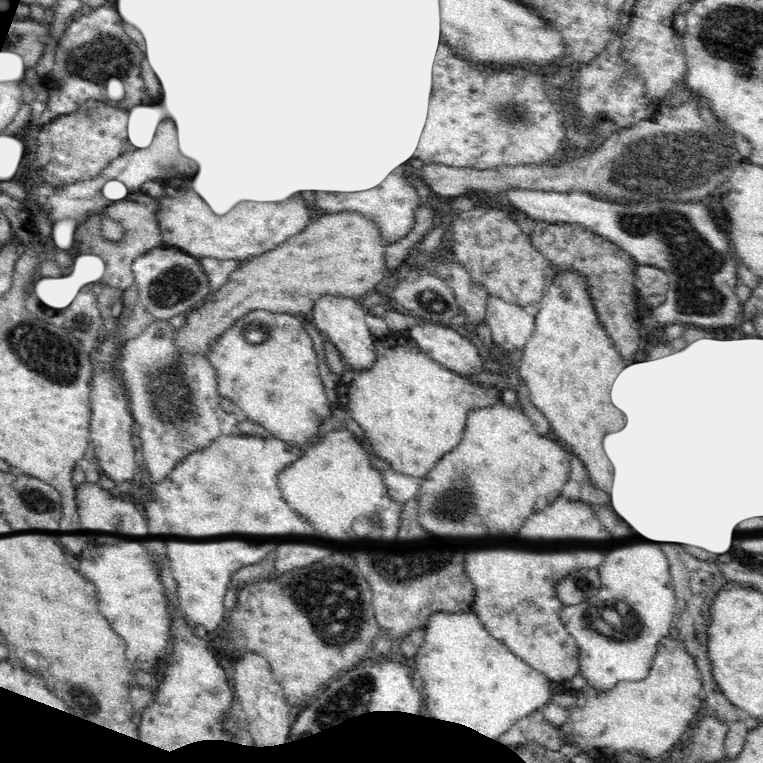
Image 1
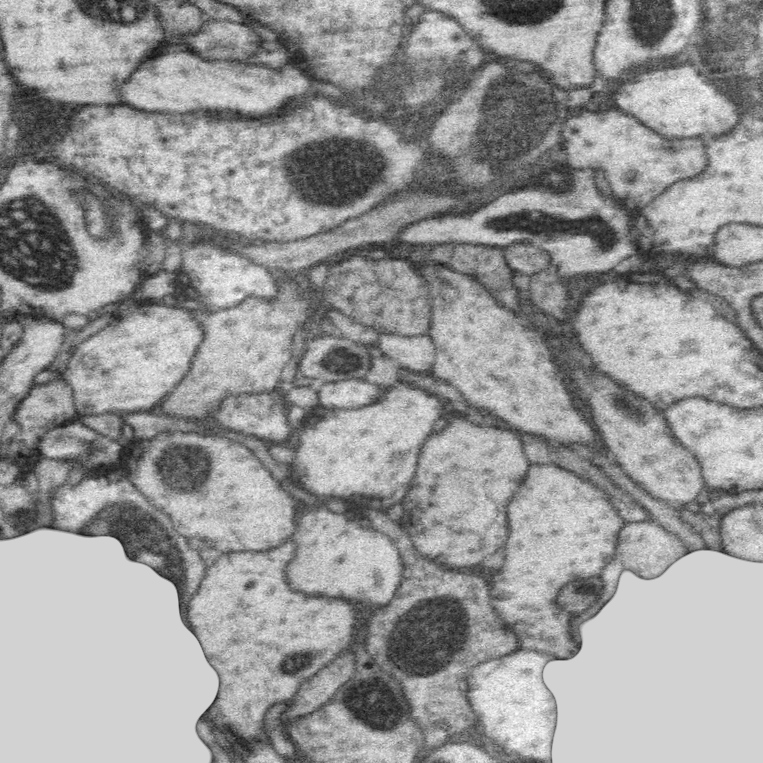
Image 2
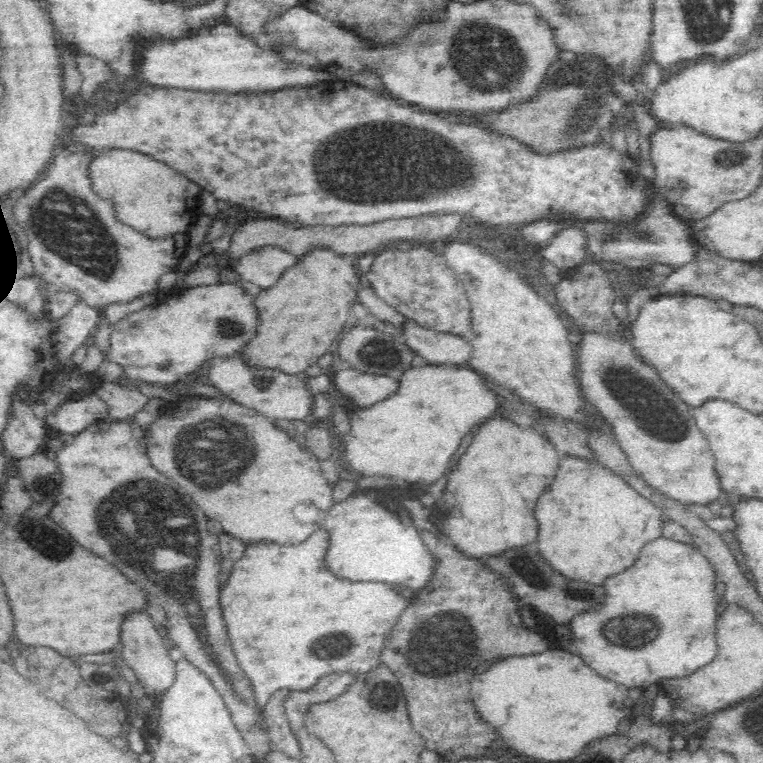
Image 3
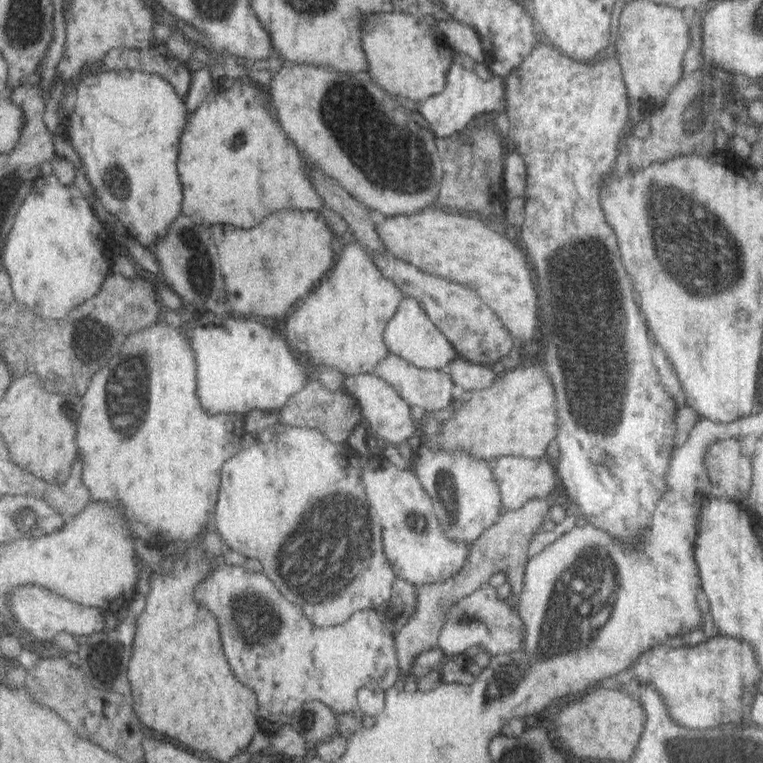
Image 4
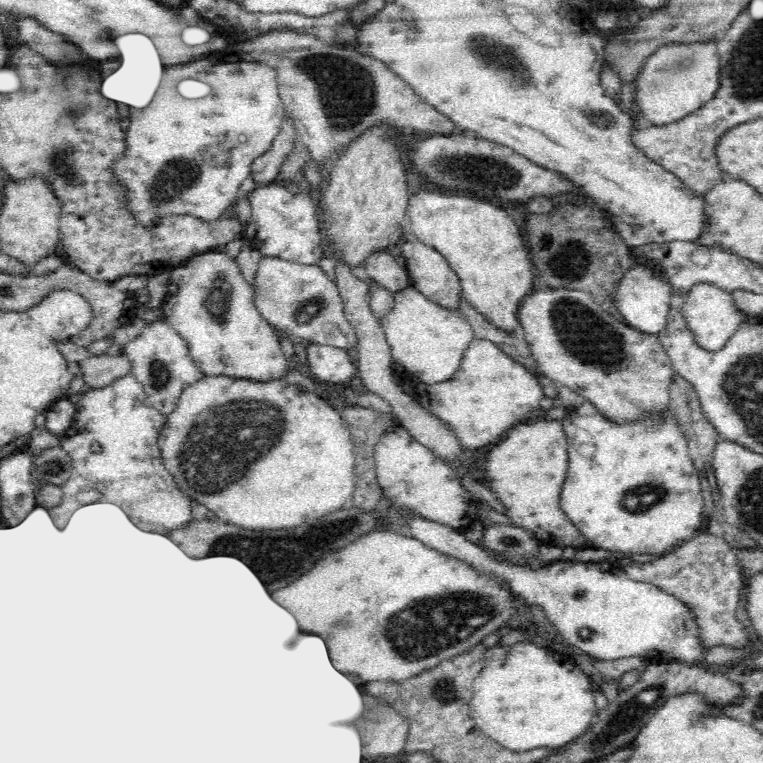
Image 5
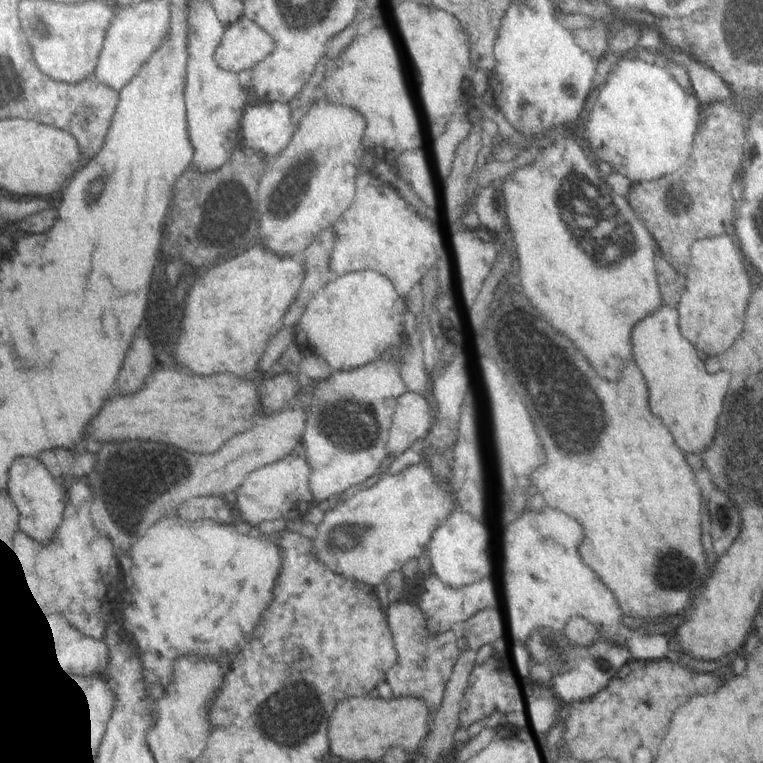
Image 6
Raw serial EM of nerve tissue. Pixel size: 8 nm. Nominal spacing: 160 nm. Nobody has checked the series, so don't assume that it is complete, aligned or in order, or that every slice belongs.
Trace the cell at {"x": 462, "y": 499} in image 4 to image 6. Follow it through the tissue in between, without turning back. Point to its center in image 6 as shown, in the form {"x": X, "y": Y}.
{"x": 345, "y": 444}

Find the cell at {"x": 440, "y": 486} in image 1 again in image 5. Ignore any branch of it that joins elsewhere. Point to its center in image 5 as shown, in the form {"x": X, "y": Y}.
{"x": 526, "y": 472}

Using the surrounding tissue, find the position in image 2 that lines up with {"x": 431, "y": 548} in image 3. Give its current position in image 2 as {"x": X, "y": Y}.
{"x": 410, "y": 552}

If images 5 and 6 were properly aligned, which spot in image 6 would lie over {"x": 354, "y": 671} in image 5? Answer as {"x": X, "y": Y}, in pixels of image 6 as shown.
{"x": 669, "y": 298}

